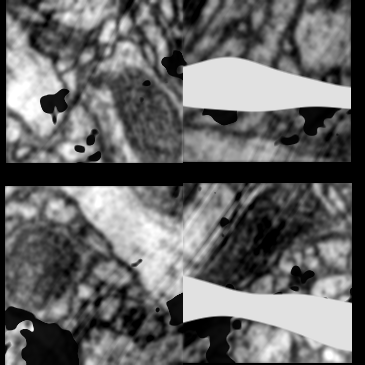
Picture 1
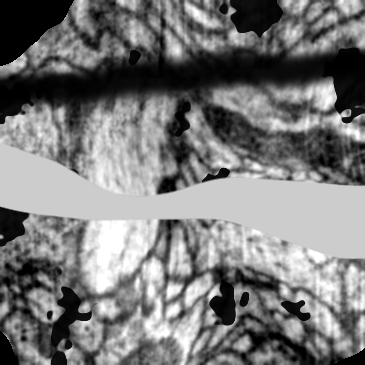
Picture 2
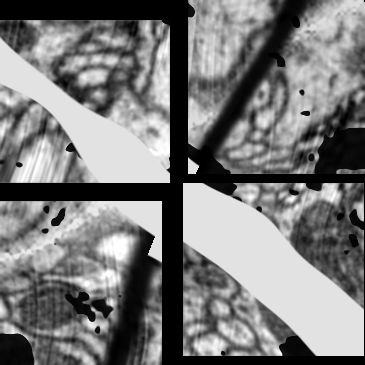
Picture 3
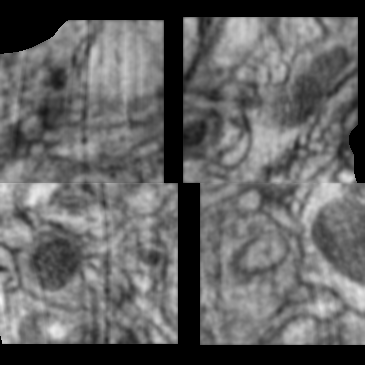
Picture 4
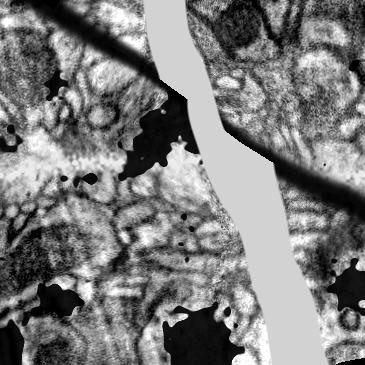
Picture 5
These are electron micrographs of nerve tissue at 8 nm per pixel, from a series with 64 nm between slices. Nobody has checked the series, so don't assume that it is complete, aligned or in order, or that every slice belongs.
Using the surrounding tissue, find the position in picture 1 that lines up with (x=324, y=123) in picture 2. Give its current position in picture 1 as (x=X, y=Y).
(x=242, y=211)

